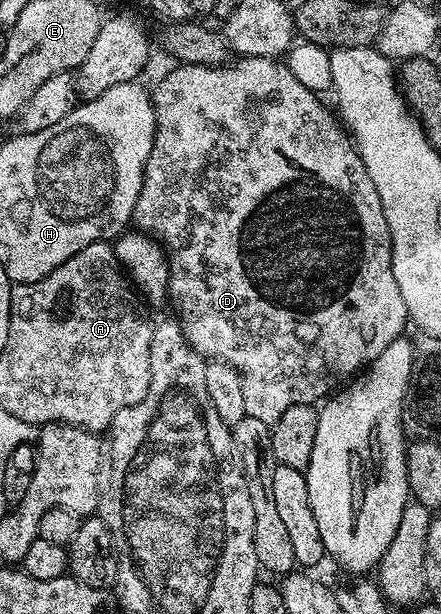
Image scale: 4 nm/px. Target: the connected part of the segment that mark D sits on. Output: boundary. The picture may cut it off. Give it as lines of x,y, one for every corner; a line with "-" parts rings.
241,56
223,66
180,64
176,66
173,72
166,73
157,82
156,89
153,87
150,95
154,106
154,114
156,115
156,133
150,150
150,158
146,162
146,170
142,178
142,190
138,194
138,202
132,211
132,220
139,231
160,241
168,257
168,300
170,304
176,307
177,313
175,312
175,315
178,317
180,326
183,328
193,350
209,361
220,361
235,368
241,378
246,416
262,418
262,422
266,422
271,426
275,424
278,418
282,418
282,414
286,414
286,410
290,410
290,406
295,404
315,405
317,403
316,400
321,399
320,401
323,401
325,398
331,397
341,385
351,381
361,369
372,364
374,358
378,358
378,354
382,354
382,350
386,350
386,346
390,346
390,342
401,339
405,335
404,327
409,327
410,321
406,310
406,302
402,298
402,290
398,290
398,281
394,279
392,239
390,238
390,230
386,226
386,214
382,210
382,202
378,198
378,190
374,190
374,182
370,178
359,152
356,150
355,143
350,139
349,133
342,127
341,121
334,115
333,109
331,112
320,101
323,99
317,93
306,90
306,86
302,86
302,82
298,82
298,78
294,78
294,74
290,74
287,63
283,59
270,56

